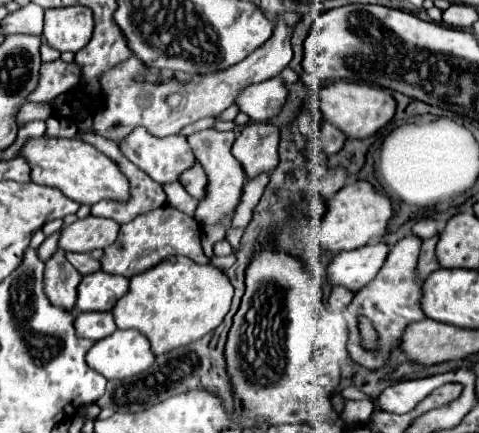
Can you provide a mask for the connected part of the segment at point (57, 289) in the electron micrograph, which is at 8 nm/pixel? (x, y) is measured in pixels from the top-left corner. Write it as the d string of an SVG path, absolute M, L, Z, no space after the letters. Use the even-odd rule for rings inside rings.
M57 248L57 252L47 260L47 296L53 304L61 308L75 308L77 286L81 282L81 274L67 262L65 250Z

